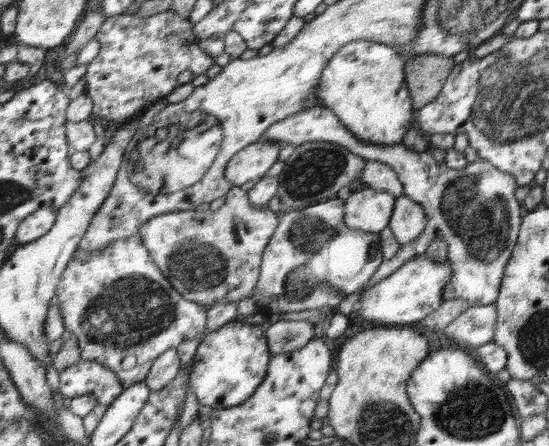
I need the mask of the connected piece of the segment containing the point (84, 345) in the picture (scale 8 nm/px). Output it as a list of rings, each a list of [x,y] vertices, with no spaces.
[[[139,234],[128,236],[127,239],[116,240],[116,242],[111,242],[97,250],[76,251],[75,258],[72,259],[68,270],[65,271],[64,279],[60,282],[58,299],[60,300],[60,307],[62,308],[67,328],[77,337],[77,346],[81,350],[81,361],[95,361],[101,365],[105,365],[107,368],[111,368],[125,389],[144,381],[155,361],[168,351],[169,348],[176,348],[184,340],[191,340],[192,338],[201,340],[206,335],[205,323],[209,306],[185,300],[175,289],[169,287],[169,282],[162,275],[157,263],[151,258]]]

